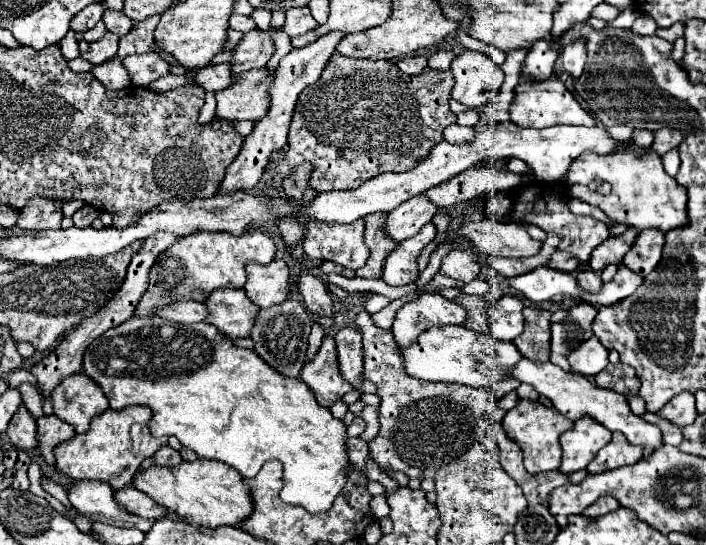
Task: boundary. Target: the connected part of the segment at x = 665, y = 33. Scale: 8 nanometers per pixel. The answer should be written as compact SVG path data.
M677 22L677 24L669 26L669 28L657 28L657 32L655 32L655 34L657 34L659 38L665 38L665 40L673 42L673 40L681 38L681 36L683 36L683 32L685 32L685 28L683 28L683 22Z

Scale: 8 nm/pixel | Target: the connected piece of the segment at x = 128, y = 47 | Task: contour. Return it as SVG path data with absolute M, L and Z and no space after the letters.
M157 14L141 20L141 22L135 22L133 30L119 40L121 54L117 52L117 56L155 52L157 44L155 44L155 38L153 38L153 30L155 30L157 24L159 24L159 16Z

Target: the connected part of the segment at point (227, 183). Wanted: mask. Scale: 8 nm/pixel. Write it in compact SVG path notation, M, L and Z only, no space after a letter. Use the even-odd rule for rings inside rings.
M325 34L321 36L317 42L305 46L305 48L293 48L279 64L277 68L277 78L271 84L271 106L269 106L269 114L259 120L253 128L253 132L245 138L245 144L239 152L239 156L233 160L233 164L229 166L217 194L231 194L231 192L239 192L239 190L249 190L255 188L255 184L261 180L263 176L263 168L269 164L269 156L275 150L281 150L287 146L287 132L289 132L289 124L291 124L291 116L293 116L293 108L297 102L299 92L309 86L311 82L317 82L317 78L321 76L323 68L329 62L329 56L335 54L337 44L343 40L343 34Z

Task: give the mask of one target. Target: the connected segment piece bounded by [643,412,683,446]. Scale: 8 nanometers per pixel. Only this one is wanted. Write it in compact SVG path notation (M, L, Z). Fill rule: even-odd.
M645 412L643 420L653 422L653 424L657 424L663 430L663 442L665 444L671 444L671 446L679 446L681 444L681 438L683 438L681 426L673 426L673 422L667 422L665 418L661 418L657 414L651 414L651 412Z

